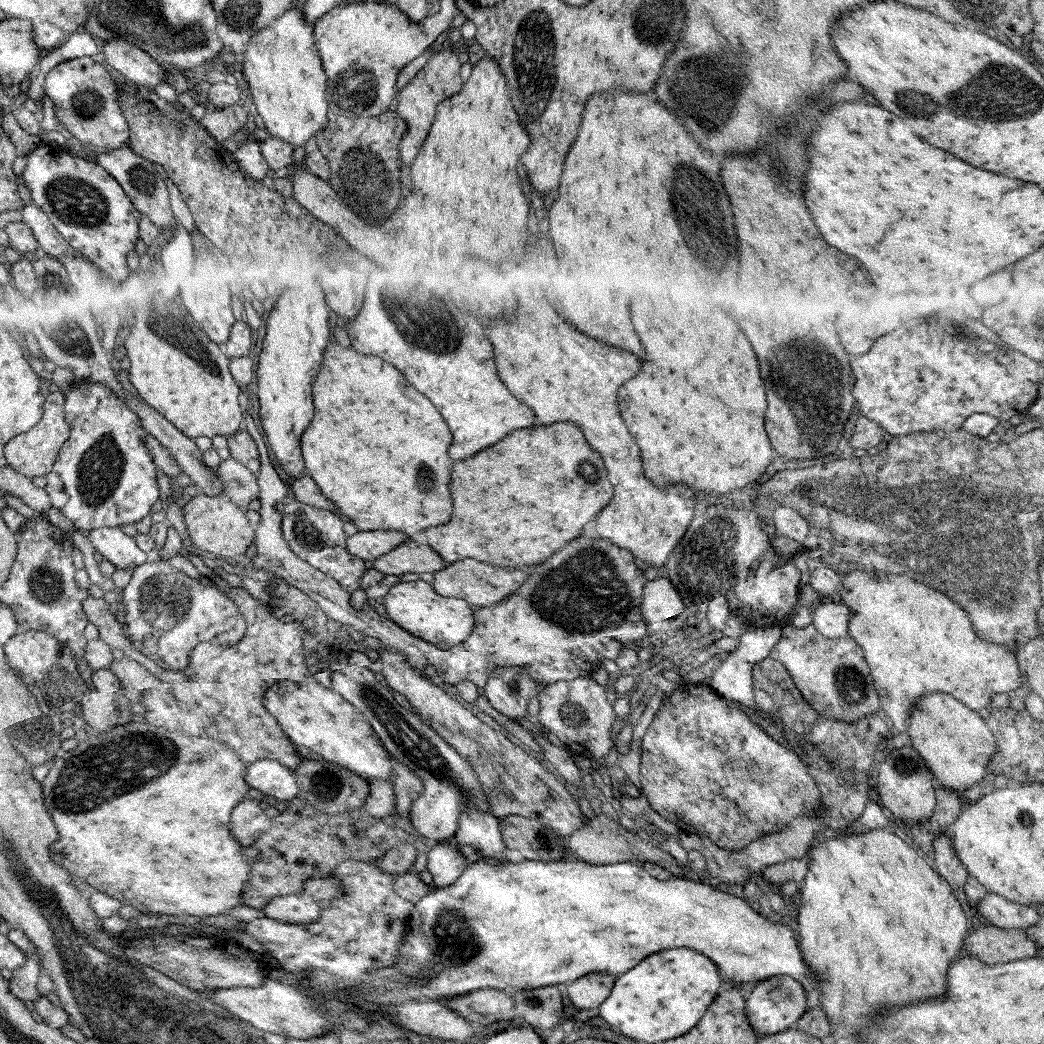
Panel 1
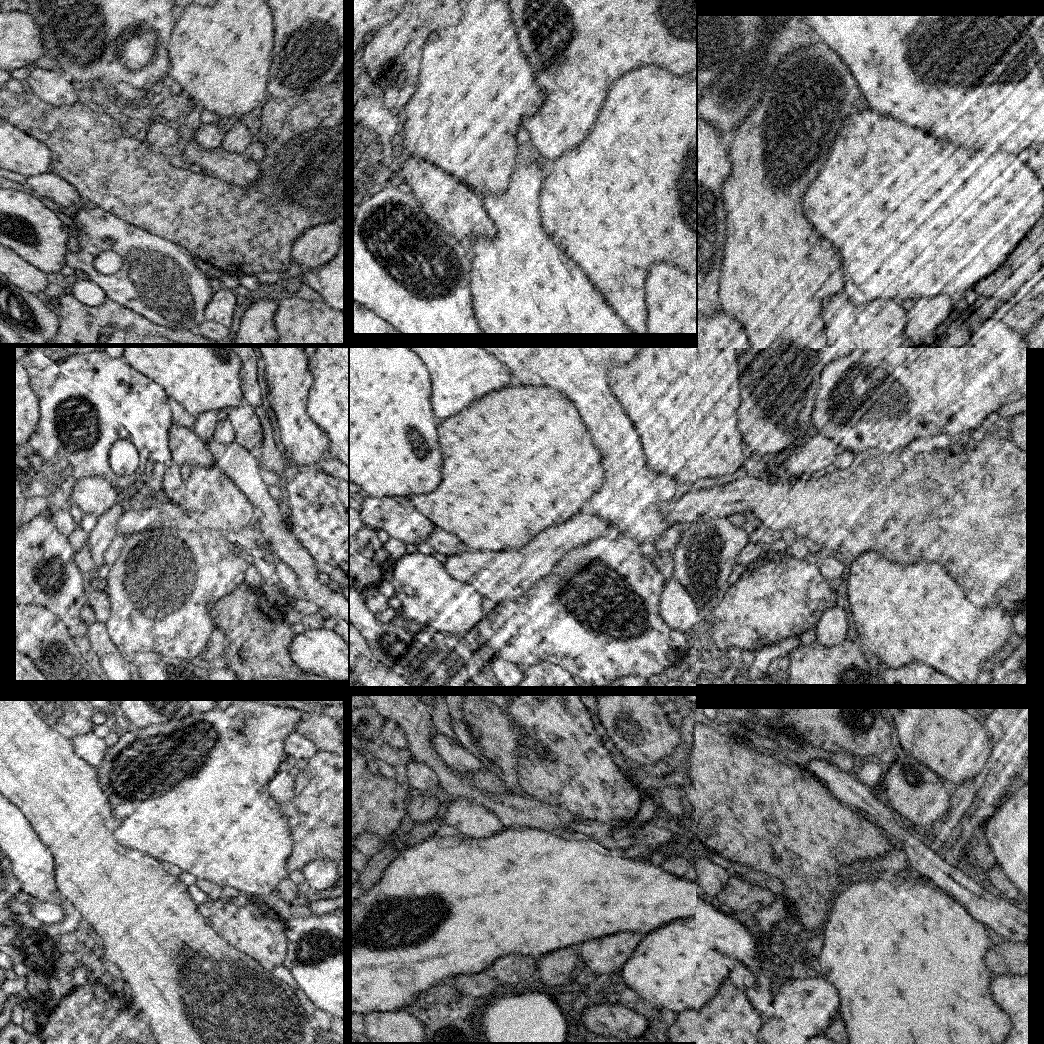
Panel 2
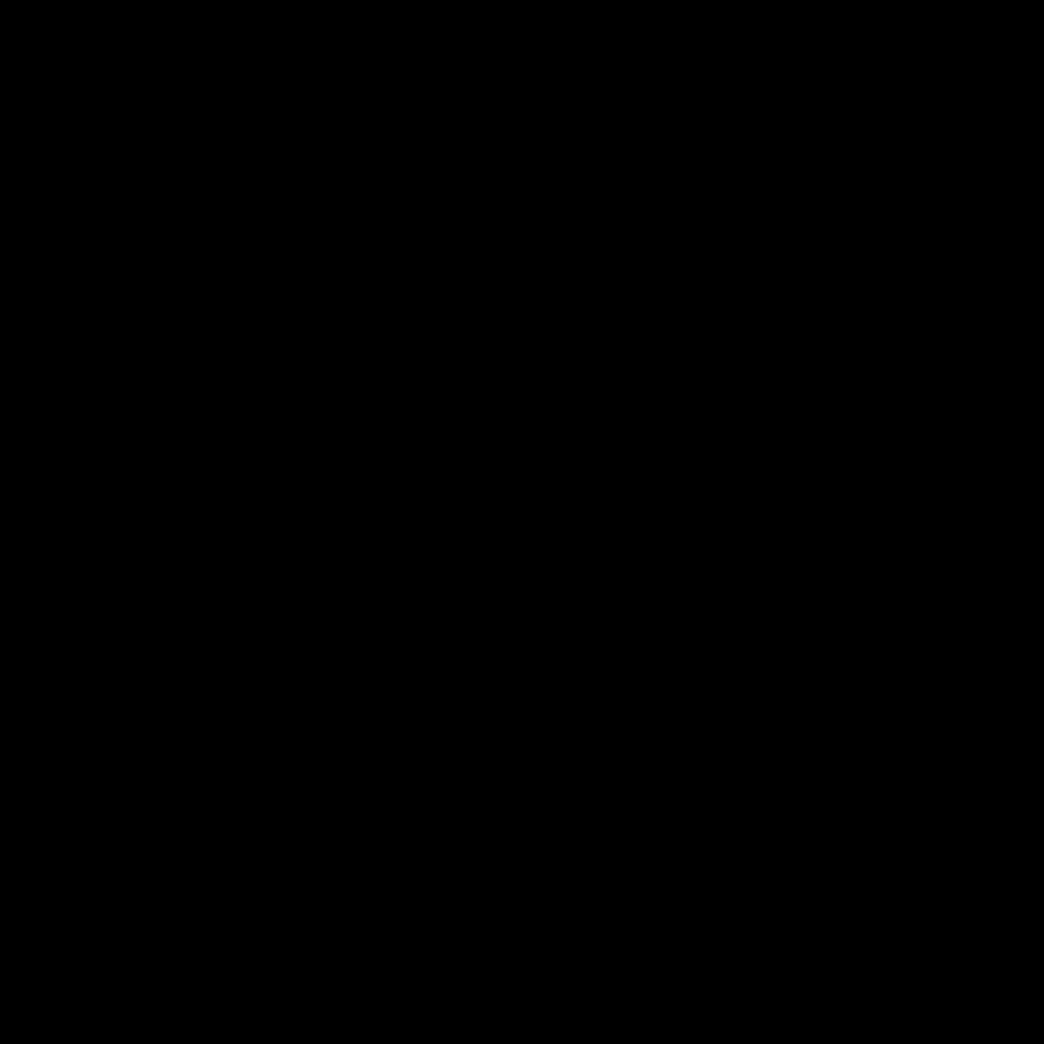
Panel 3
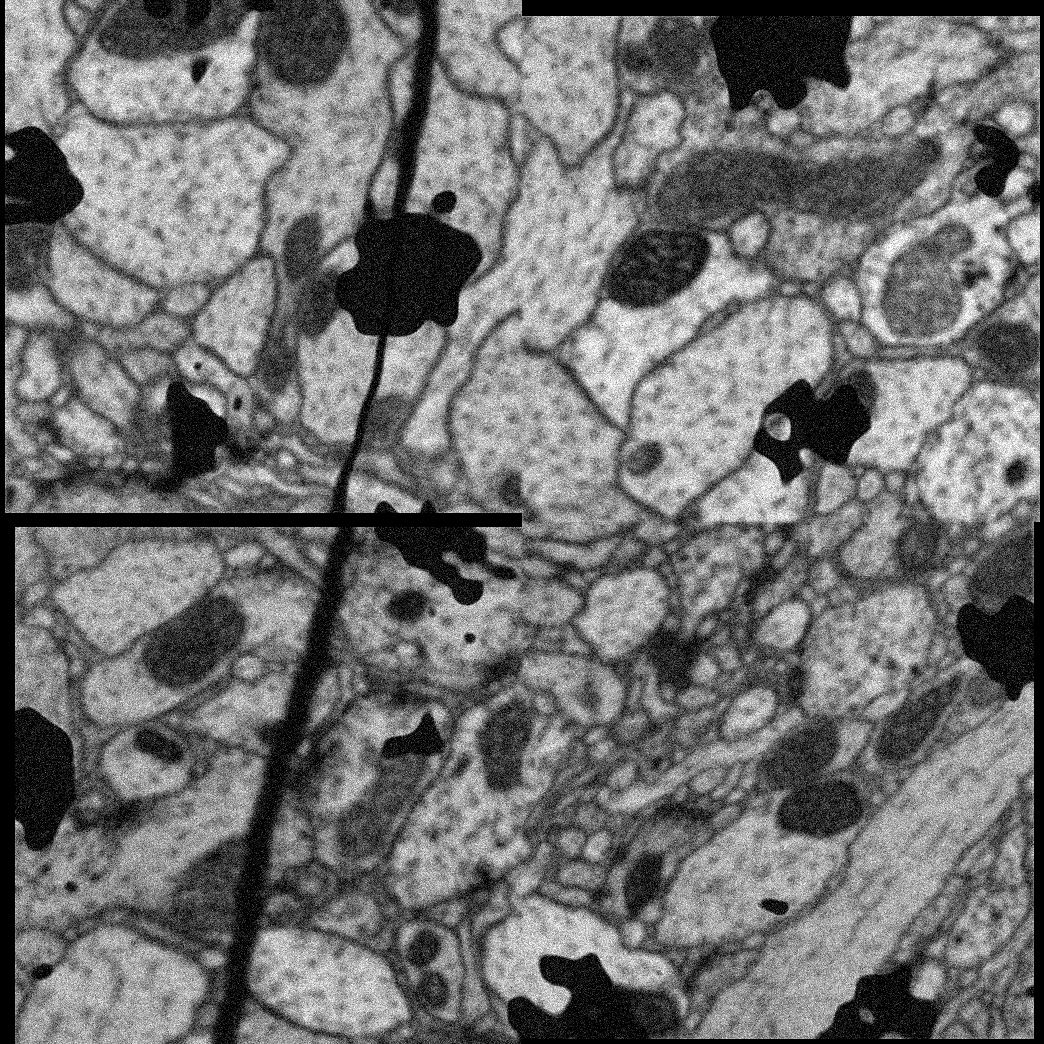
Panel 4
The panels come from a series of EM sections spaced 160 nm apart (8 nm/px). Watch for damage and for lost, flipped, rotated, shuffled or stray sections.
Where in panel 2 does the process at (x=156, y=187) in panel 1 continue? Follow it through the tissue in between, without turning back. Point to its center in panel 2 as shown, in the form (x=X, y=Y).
(x=50, y=186)

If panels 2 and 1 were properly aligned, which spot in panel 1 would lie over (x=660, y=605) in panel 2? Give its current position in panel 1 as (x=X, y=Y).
(x=656, y=593)

